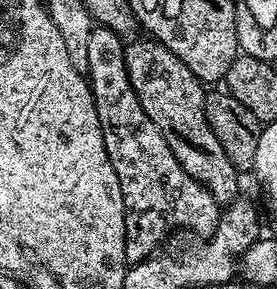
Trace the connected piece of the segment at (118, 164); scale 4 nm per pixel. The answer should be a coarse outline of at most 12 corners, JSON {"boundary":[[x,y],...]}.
{"boundary":[[88,38],[90,90],[126,208],[126,259],[220,206],[144,115],[124,41]]}

